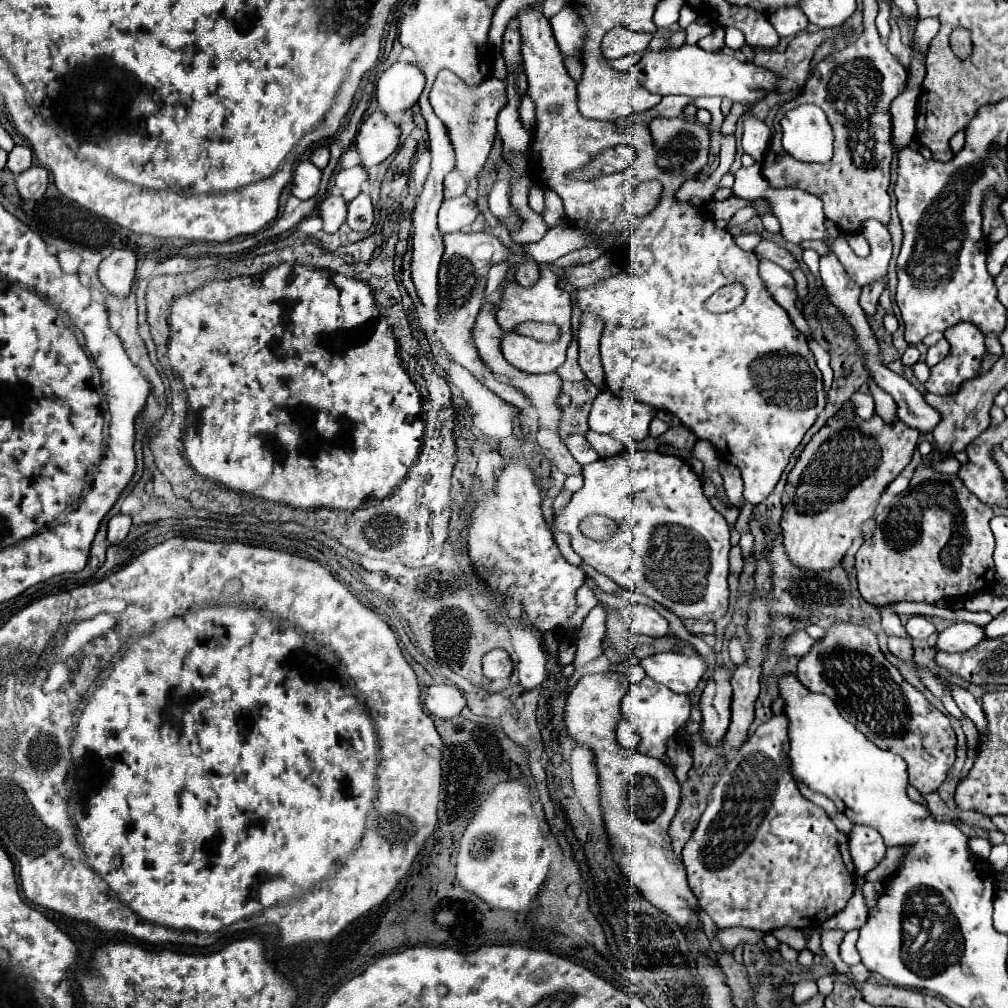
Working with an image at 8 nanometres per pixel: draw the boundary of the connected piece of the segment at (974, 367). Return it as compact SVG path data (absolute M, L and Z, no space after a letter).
M957 323L953 327L949 327L945 333L945 339L949 341L949 355L937 363L935 367L931 367L931 377L929 381L925 383L925 389L931 391L931 393L937 393L937 395L953 395L963 381L967 379L973 379L979 375L981 371L981 361L985 357L985 337L981 331L977 331L977 327L969 325L969 323Z

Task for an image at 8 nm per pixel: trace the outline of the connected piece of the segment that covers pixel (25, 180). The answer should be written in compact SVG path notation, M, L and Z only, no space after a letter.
M29 167L17 177L17 189L23 199L35 199L35 201L41 199L45 195L47 183L49 177L47 177L47 169L43 167Z

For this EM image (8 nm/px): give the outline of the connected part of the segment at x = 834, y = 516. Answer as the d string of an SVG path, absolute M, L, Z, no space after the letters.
M841 415L831 417L827 425L821 427L821 431L815 433L813 439L805 445L795 467L787 477L787 485L781 497L783 505L781 529L787 559L795 567L815 573L839 565L847 549L861 535L863 523L875 517L879 497L883 495L887 485L909 465L913 449L917 447L917 439L919 439L917 429L901 425L901 421L897 421L895 425L887 425L879 415L873 415L869 421L857 417L853 421L847 421L841 419Z

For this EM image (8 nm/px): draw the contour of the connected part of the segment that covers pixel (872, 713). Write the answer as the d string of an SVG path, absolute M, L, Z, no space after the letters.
M835 623L823 641L801 657L797 679L815 693L833 699L835 707L877 747L901 755L909 767L909 779L921 795L933 793L945 781L955 763L955 731L949 719L937 711L921 691L909 685L883 657L875 633L865 625Z

